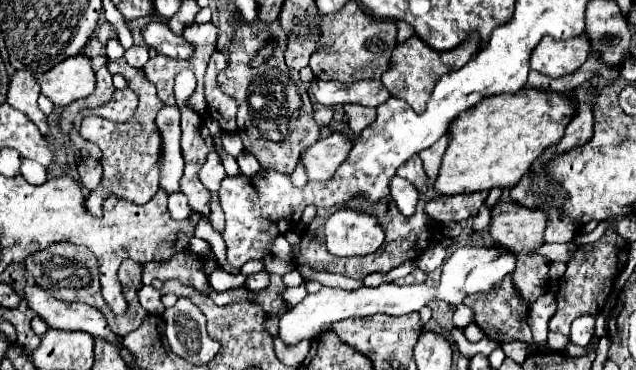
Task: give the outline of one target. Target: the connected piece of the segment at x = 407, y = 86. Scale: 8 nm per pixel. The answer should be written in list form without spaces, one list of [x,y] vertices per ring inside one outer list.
[[[413,35],[405,43],[395,47],[395,53],[391,53],[391,67],[389,67],[389,71],[383,73],[381,83],[389,89],[389,93],[393,97],[399,97],[399,99],[407,101],[415,111],[425,111],[427,99],[431,97],[437,79],[445,73],[451,73],[451,71],[457,71],[459,67],[463,67],[479,51],[479,47],[481,45],[479,45],[477,35],[471,35],[459,47],[455,47],[451,51],[445,51],[445,53],[437,53]]]

